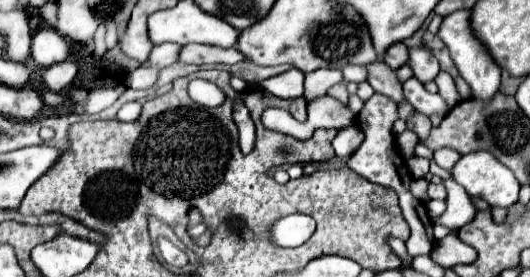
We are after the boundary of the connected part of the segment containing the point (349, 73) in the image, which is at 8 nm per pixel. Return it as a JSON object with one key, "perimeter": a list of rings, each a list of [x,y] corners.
{"perimeter":[[[347,66],[343,70],[343,76],[345,76],[345,80],[359,84],[359,82],[367,80],[367,66]]]}

